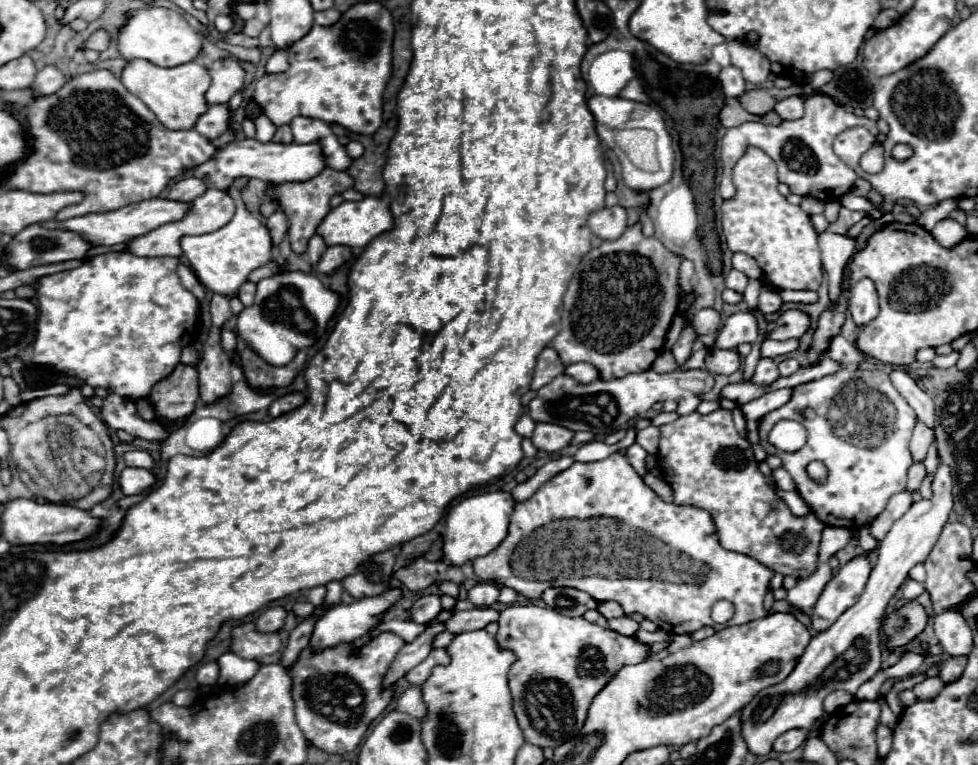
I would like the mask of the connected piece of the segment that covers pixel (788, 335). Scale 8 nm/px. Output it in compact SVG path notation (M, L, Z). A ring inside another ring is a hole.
M799 307L787 309L779 313L775 331L769 335L769 339L777 339L777 341L785 341L785 339L799 339L803 337L811 327L811 317L809 313L805 313Z

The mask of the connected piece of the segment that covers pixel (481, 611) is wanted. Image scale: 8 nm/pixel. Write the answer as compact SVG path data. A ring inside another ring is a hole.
M473 607L469 611L455 609L451 619L447 621L447 631L453 631L453 633L477 631L477 629L485 629L487 623L497 619L499 619L499 613L491 607Z

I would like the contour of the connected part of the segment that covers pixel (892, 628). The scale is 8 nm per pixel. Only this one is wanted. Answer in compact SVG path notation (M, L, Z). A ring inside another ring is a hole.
M909 601L905 607L887 615L883 621L883 631L887 633L887 647L897 649L915 639L927 623L927 615L923 607L915 601Z

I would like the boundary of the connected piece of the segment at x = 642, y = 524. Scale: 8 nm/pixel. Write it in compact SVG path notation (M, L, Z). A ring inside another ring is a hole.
M613 453L613 455L609 455L609 457L607 457L607 459L603 459L603 461L595 461L595 463L577 463L577 461L575 461L575 463L573 463L573 465L571 465L571 467L569 467L569 469L565 469L565 471L561 471L561 473L557 473L557 475L555 475L555 477L551 477L551 479L549 479L549 481L547 481L547 483L543 483L543 485L541 485L541 487L539 487L539 489L537 489L537 491L535 491L535 495L533 495L533 497L529 497L529 499L527 499L527 501L521 501L521 503L517 503L517 505L515 505L515 511L513 511L513 515L511 515L511 525L509 525L509 535L507 535L507 537L505 537L505 539L503 539L503 541L501 541L501 545L499 545L499 547L497 547L497 549L493 549L493 551L491 551L491 553L487 553L487 555L483 555L483 557L477 557L477 559L475 559L475 565L473 565L473 567L475 567L475 575L477 575L477 577L479 577L479 579L485 579L485 581L493 581L493 583L497 583L497 585L503 585L503 587L511 587L511 589L515 589L515 591L517 591L517 593L521 593L521 595L525 595L525 597L529 597L529 599L539 599L539 597L541 597L541 593L543 593L543 591L545 591L545 589L549 589L549 587L575 587L575 589L581 589L581 591L585 591L585 593L589 593L589 595L591 595L591 597L593 597L593 599L595 599L595 601L617 601L617 603L619 603L619 605L621 605L621 607L623 607L623 611L625 611L625 615L631 615L631 613L639 613L639 615L643 615L643 617L645 617L645 619L649 619L649 621L653 621L653 623L655 623L655 625L657 625L657 627L661 627L661 629L665 629L665 631L669 631L669 633L675 633L675 635L677 635L677 633L687 633L687 635L689 635L689 633L693 633L693 631L697 631L697 629L701 629L701 627L705 627L705 625L711 625L711 627L713 627L713 629L715 629L715 631L719 631L719 629L721 629L721 627L725 627L725 625L727 625L727 627L729 627L729 625L743 625L743 623L749 623L749 621L753 621L753 619L761 619L761 617L765 617L765 615L767 615L767 611L765 611L765 607L763 607L763 597L765 597L765 591L767 591L767 587L769 587L769 579L771 579L771 575L773 575L773 571L771 571L771 569L767 569L767 567L763 567L763 565L761 565L761 563L759 563L759 561L755 561L755 559L751 559L751 557L749 557L749 555L739 555L739 553L735 553L735 551L727 551L727 549L723 549L723 547L719 547L719 537L717 537L717 535L715 535L715 523L713 523L713 519L711 519L711 515L707 515L707 511L703 511L703 509L699 509L699 507L687 507L687 505L685 505L685 507L679 507L679 505L673 505L673 503L665 503L665 501L663 501L663 499L661 499L661 497L659 497L659 495L657 495L657 493L655 493L655 491L653 491L653 489L651 489L651 487L647 487L647 485L645 485L645 481L643 481L643 477L641 477L641 475L637 475L637 471L635 471L635 469L633 469L633 467L631 467L631 463L629 463L629 461L627 461L627 459L625 459L625 455L621 455L621 453ZM601 521L603 521L603 525L605 525L605 521L613 521L613 523L615 523L615 525L619 525L619 523L623 523L623 525L627 525L627 529L629 529L629 533L635 533L635 539L625 539L625 541L637 541L637 539L639 539L639 541L641 541L641 543L639 543L639 545L633 545L633 547L631 547L631 545L627 545L627 547L623 547L623 549L619 549L619 547L615 547L615 545L613 545L613 547L609 547L609 549L607 549L607 545L605 545L605 535L603 535L603 529L601 529ZM719 599L727 599L727 601L731 601L731 603L733 603L733 605L735 605L735 615L733 615L733 617L731 617L731 621L727 621L727 623L725 623L725 625L717 625L717 623L715 623L715 621L713 621L713 619L711 619L711 607L713 607L713 603L715 603L715 601L719 601Z

